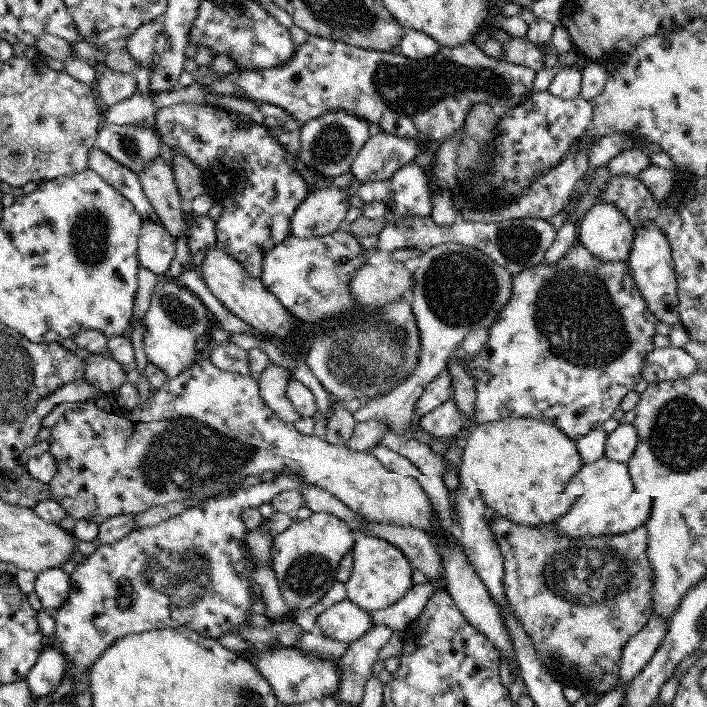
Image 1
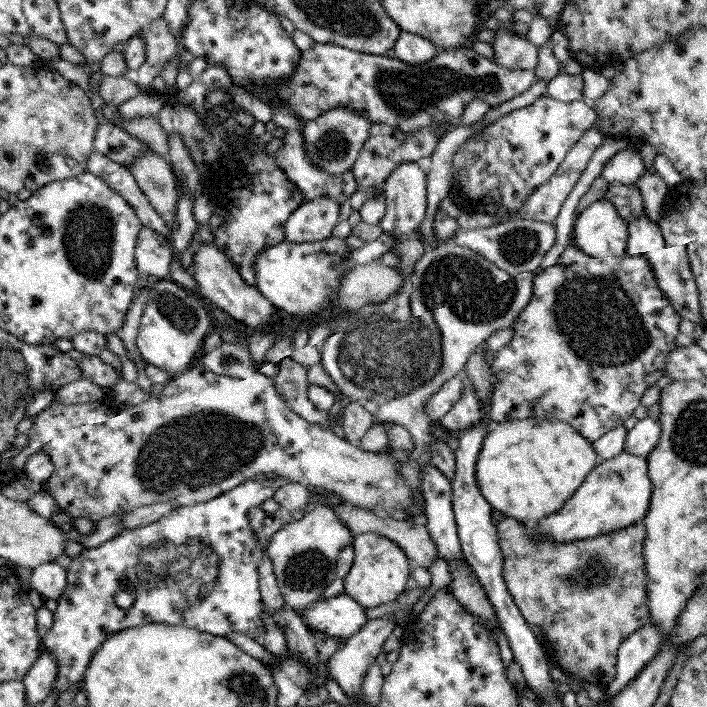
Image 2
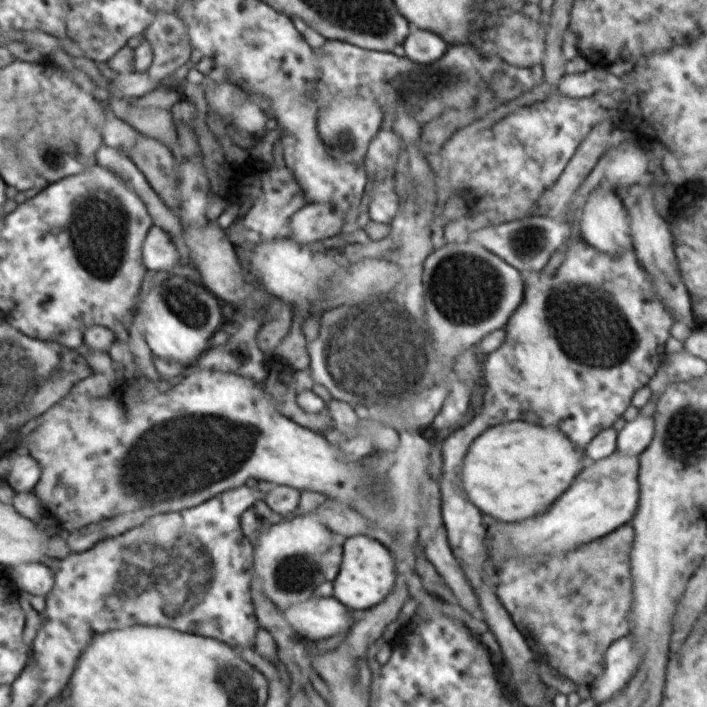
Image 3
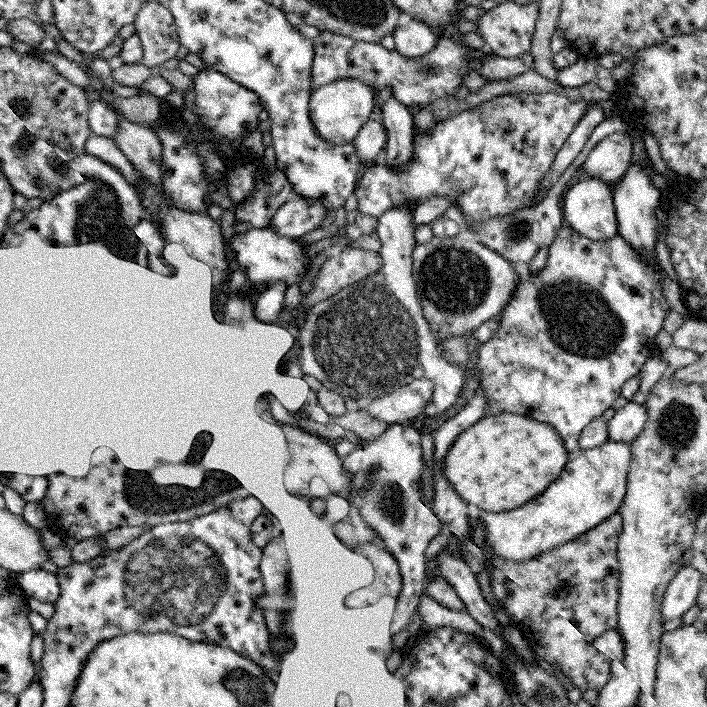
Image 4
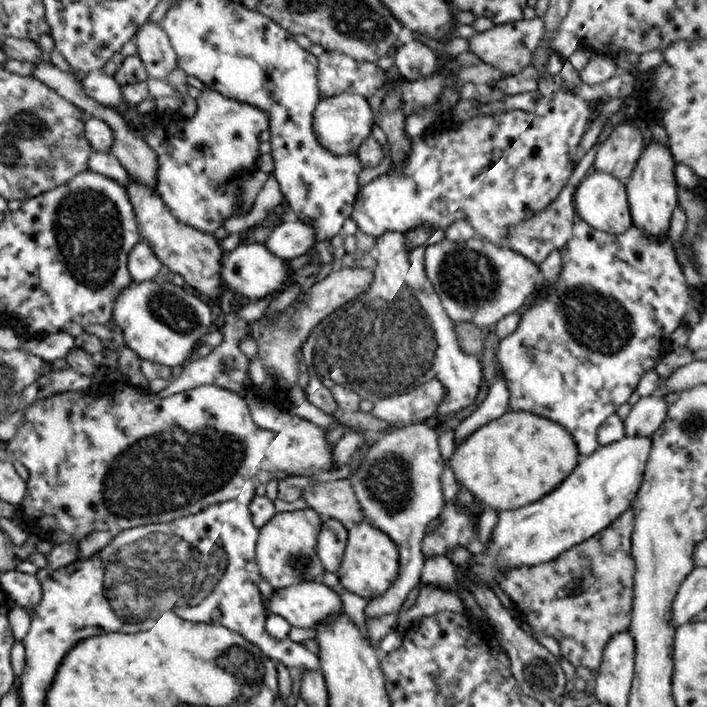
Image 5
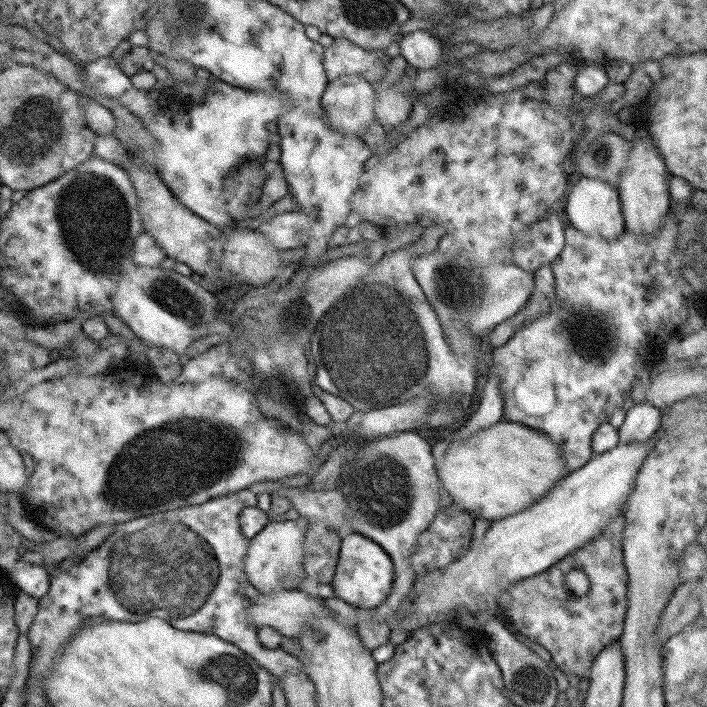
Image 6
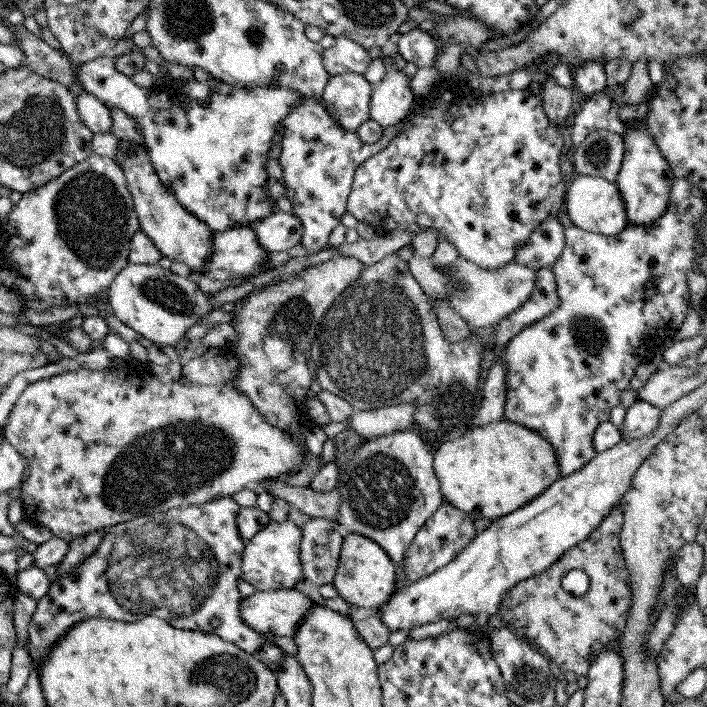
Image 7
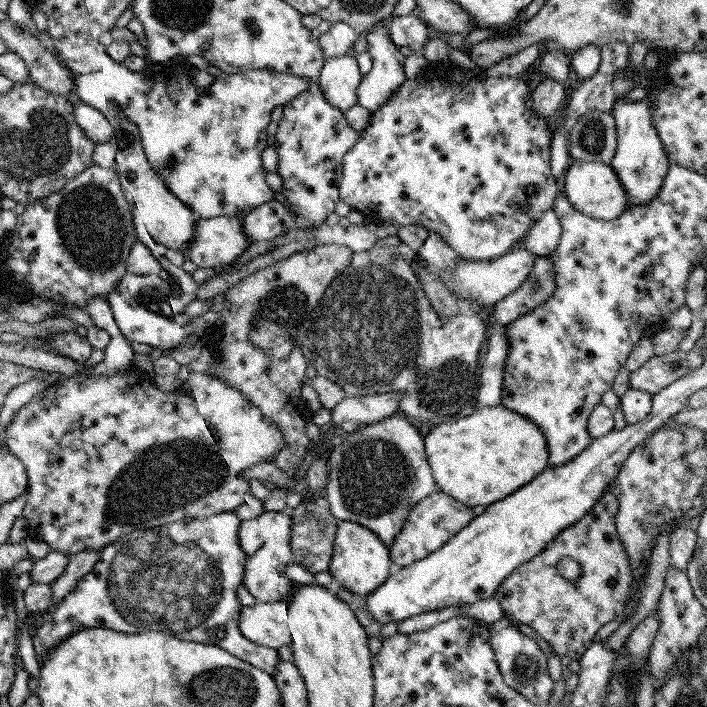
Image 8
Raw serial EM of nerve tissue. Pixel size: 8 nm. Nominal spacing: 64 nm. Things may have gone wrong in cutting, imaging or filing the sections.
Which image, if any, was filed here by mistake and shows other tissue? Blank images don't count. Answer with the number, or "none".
none

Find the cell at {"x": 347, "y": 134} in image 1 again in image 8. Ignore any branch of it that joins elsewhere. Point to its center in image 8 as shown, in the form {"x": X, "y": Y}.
{"x": 340, "y": 83}

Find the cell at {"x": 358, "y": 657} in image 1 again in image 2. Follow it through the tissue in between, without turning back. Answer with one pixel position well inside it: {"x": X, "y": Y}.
{"x": 349, "y": 667}

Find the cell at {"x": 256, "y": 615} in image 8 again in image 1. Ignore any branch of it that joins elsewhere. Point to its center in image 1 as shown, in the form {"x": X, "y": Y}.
{"x": 345, "y": 622}

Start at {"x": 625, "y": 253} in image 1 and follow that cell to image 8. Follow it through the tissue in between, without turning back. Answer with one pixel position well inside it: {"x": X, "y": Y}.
{"x": 594, "y": 189}

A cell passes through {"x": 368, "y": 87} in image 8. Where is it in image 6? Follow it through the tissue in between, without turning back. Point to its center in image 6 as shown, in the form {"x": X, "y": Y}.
{"x": 392, "y": 108}

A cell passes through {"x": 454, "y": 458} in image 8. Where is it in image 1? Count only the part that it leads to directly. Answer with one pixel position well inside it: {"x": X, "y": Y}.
{"x": 515, "y": 470}

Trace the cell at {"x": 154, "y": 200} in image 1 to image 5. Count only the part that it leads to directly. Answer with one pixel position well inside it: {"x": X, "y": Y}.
{"x": 142, "y": 164}

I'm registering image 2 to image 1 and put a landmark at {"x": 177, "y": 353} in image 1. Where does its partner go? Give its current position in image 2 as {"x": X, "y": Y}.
{"x": 176, "y": 357}

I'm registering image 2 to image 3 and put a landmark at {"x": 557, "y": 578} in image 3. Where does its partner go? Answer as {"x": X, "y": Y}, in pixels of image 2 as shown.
{"x": 567, "y": 575}

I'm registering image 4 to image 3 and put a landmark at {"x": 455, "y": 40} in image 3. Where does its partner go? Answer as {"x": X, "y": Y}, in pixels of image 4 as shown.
{"x": 445, "y": 31}

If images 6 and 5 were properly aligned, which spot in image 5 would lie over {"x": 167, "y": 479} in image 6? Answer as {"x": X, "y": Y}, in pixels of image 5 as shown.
{"x": 160, "y": 490}

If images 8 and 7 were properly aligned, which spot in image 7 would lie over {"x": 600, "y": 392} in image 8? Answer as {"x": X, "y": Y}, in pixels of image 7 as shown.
{"x": 604, "y": 405}

